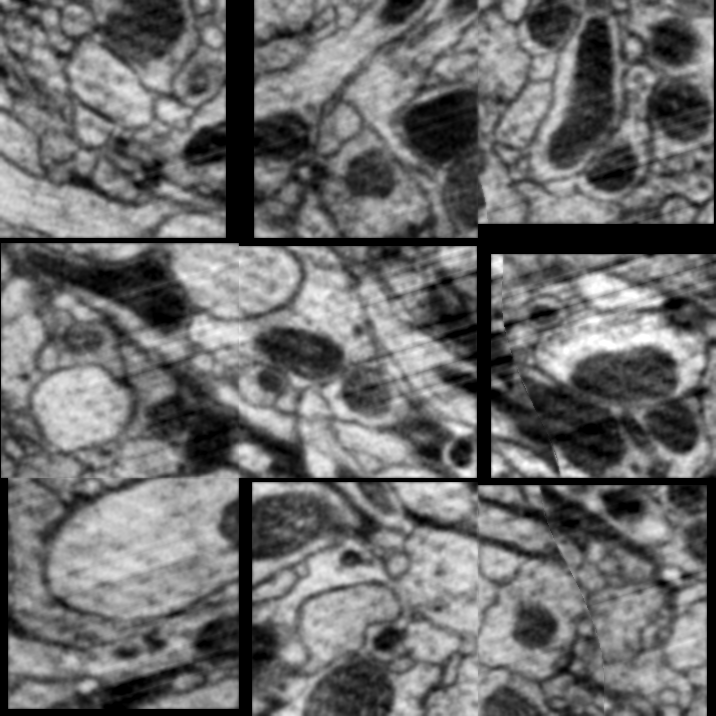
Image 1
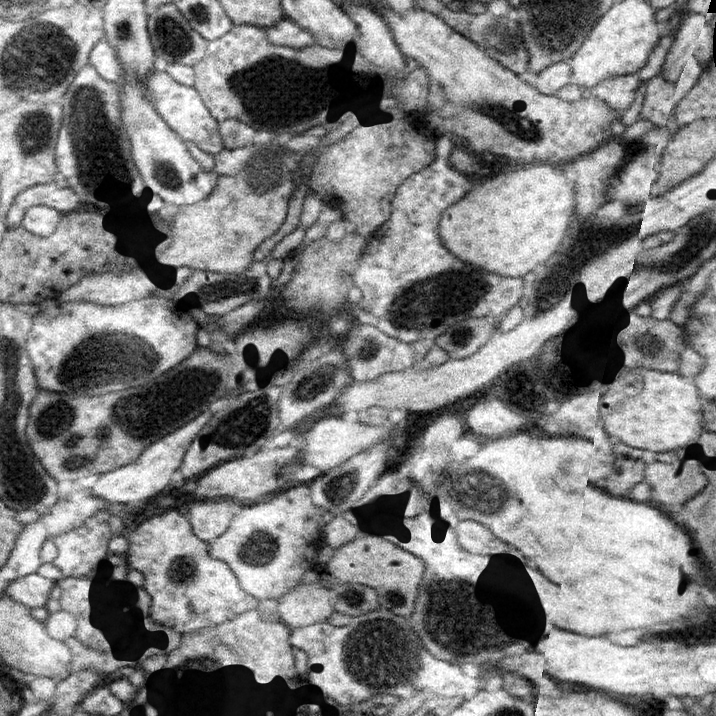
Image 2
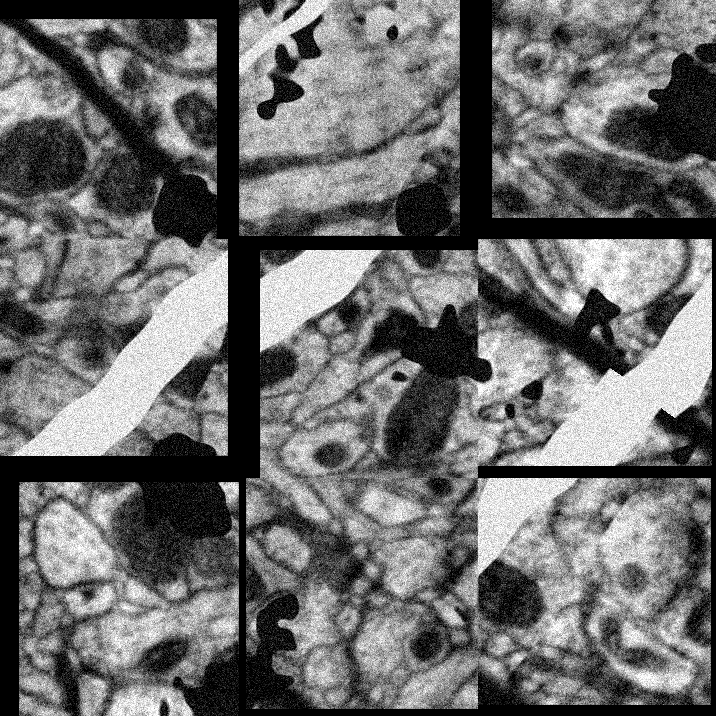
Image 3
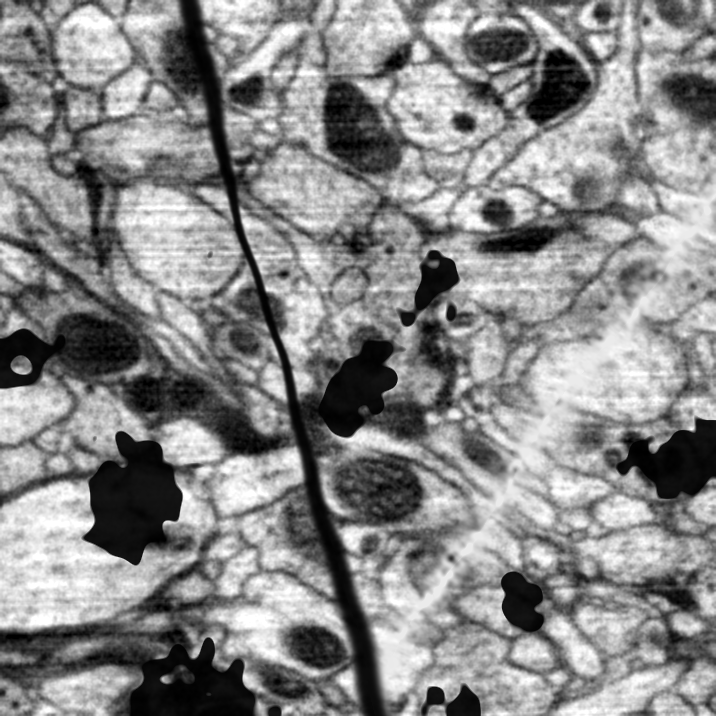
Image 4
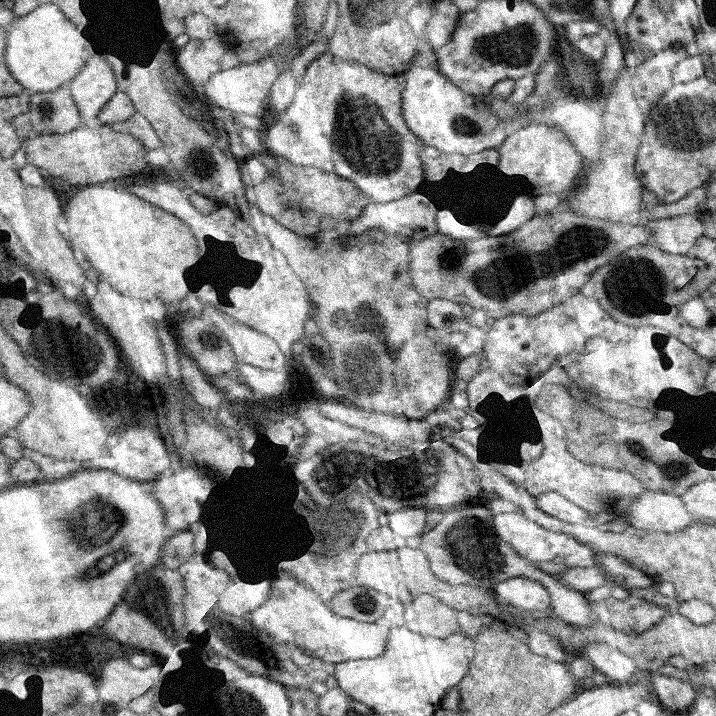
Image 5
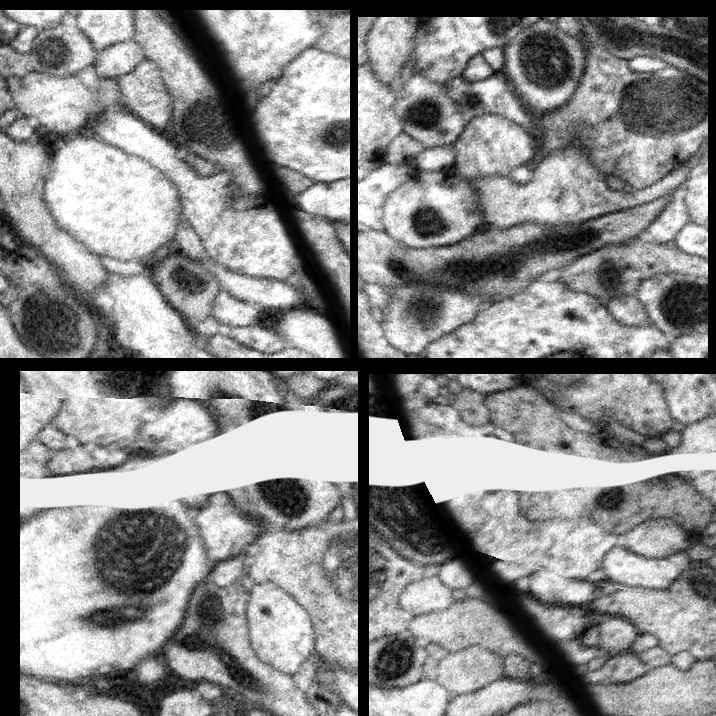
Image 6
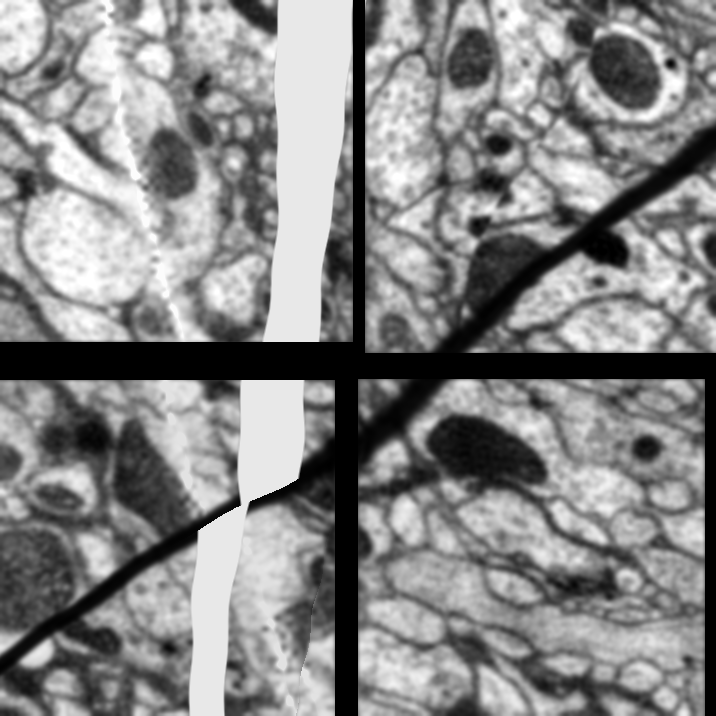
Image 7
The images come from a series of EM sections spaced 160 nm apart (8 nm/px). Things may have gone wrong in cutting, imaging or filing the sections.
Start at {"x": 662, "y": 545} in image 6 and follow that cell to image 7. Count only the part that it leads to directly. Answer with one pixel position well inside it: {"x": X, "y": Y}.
{"x": 676, "y": 496}

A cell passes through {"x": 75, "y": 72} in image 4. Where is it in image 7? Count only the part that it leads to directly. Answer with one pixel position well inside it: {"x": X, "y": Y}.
{"x": 13, "y": 27}

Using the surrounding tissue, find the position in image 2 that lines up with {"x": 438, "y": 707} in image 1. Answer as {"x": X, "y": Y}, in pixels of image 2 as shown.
{"x": 299, "y": 667}

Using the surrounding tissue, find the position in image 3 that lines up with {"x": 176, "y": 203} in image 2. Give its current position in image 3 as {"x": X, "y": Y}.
{"x": 342, "y": 474}

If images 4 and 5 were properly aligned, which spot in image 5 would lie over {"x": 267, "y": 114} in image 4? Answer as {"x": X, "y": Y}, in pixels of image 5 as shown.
{"x": 273, "y": 115}

